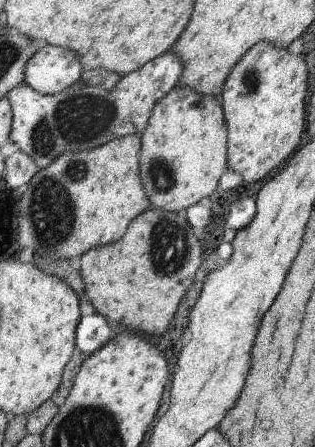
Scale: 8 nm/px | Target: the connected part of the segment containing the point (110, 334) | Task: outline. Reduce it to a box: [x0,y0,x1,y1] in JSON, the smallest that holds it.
[78,313,115,356]

